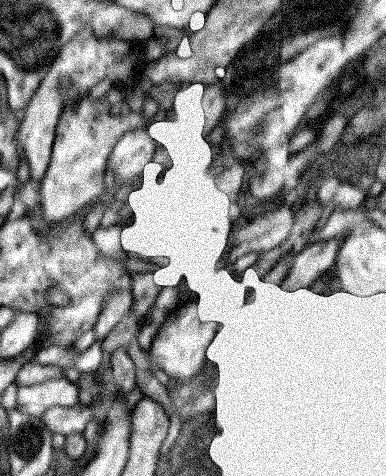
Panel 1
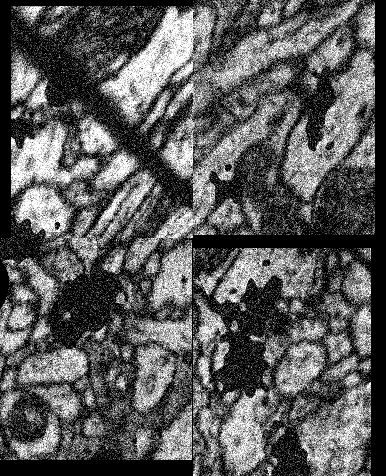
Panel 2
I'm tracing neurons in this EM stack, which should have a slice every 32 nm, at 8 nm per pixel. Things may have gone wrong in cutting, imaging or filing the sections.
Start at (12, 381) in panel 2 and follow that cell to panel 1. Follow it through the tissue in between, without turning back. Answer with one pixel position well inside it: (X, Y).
(10, 398)

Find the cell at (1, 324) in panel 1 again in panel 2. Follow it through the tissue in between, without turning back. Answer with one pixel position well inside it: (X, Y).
(19, 293)

